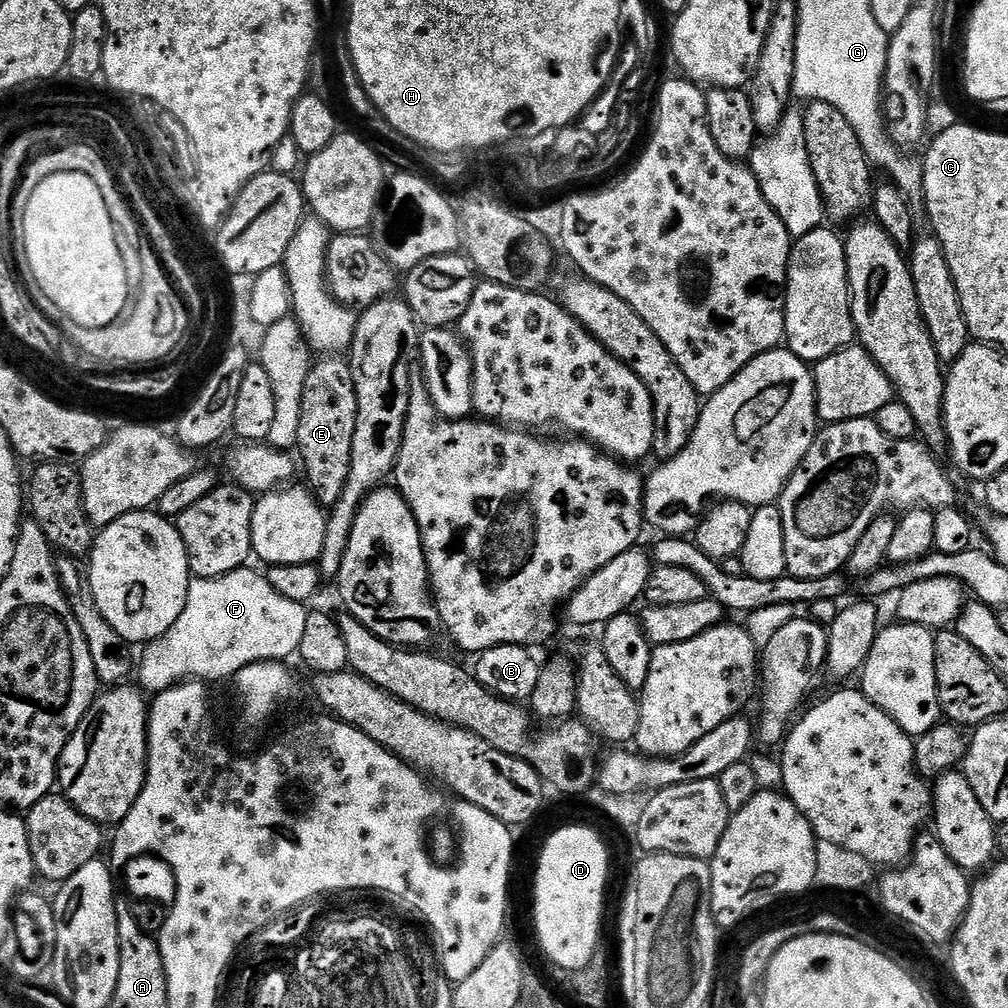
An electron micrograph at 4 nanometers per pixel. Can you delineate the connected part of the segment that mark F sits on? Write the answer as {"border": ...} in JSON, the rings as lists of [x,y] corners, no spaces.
{"border":[[[245,566],[234,570],[230,574],[225,576],[219,576],[218,578],[206,578],[201,580],[199,578],[189,579],[188,582],[188,597],[183,604],[184,609],[182,614],[176,616],[174,626],[170,626],[170,630],[164,636],[158,637],[157,640],[152,641],[150,644],[143,645],[141,654],[138,656],[138,676],[140,672],[140,681],[138,681],[139,687],[143,689],[145,693],[155,694],[157,692],[165,692],[170,690],[176,684],[183,684],[185,682],[213,682],[212,680],[228,680],[231,681],[239,672],[246,666],[251,664],[257,664],[263,660],[268,660],[268,648],[276,648],[276,661],[280,662],[280,644],[284,644],[284,604],[288,604],[290,598],[286,598],[279,590],[276,589],[276,585],[272,583],[271,579],[267,575],[259,576],[258,573],[252,569],[252,566]]]}

